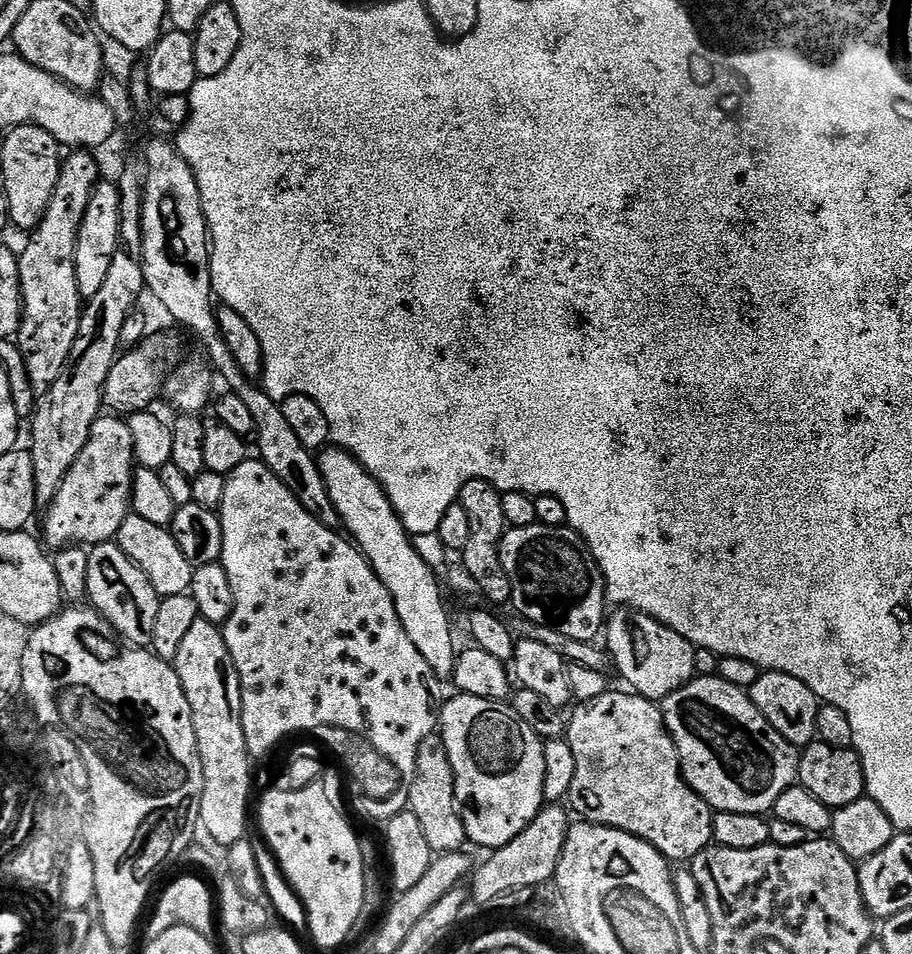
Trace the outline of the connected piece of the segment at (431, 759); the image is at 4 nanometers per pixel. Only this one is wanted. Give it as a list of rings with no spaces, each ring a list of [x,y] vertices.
[[[439,734],[428,736],[422,746],[418,746],[418,762],[406,808],[414,814],[414,818],[418,818],[418,823],[422,825],[422,834],[426,834],[426,842],[430,842],[433,853],[459,852],[465,847],[468,835],[462,826],[460,808],[456,804],[454,770],[446,754],[444,738]]]

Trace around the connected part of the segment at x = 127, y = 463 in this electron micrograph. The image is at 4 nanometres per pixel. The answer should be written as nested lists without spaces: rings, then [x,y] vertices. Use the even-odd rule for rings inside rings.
[[[102,414],[90,430],[90,438],[86,446],[82,446],[82,454],[78,454],[74,466],[70,466],[70,474],[66,474],[54,502],[46,509],[48,517],[44,520],[43,543],[49,549],[59,550],[69,546],[95,546],[115,541],[122,522],[130,515],[133,487],[134,457],[130,426],[127,419],[119,415]]]

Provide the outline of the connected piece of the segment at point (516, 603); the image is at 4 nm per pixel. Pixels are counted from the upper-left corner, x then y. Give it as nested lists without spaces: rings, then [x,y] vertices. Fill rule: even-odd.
[[[531,524],[525,528],[508,528],[500,543],[502,566],[510,578],[512,587],[511,607],[516,607],[527,623],[550,626],[566,638],[578,638],[578,642],[595,641],[606,624],[606,593],[604,575],[588,548],[588,543],[573,528],[551,528],[545,524]]]

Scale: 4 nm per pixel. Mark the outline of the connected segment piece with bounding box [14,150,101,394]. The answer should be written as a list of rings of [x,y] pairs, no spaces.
[[[72,150],[63,157],[54,194],[39,226],[31,233],[28,245],[19,249],[20,330],[14,339],[22,350],[26,374],[32,388],[43,394],[58,382],[58,374],[70,358],[82,311],[82,297],[76,277],[76,247],[84,215],[97,184],[101,183],[98,162],[88,150]]]

